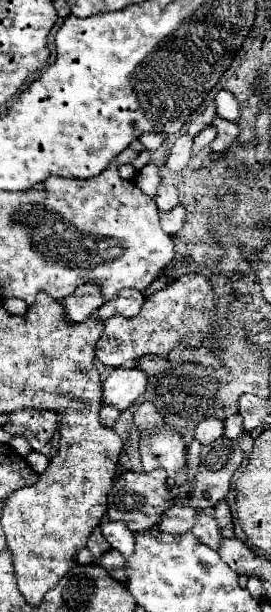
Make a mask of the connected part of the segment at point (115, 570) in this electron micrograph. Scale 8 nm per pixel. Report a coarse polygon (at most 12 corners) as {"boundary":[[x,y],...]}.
{"boundary":[[110,549],[98,559],[110,577],[126,581],[126,559]]}

